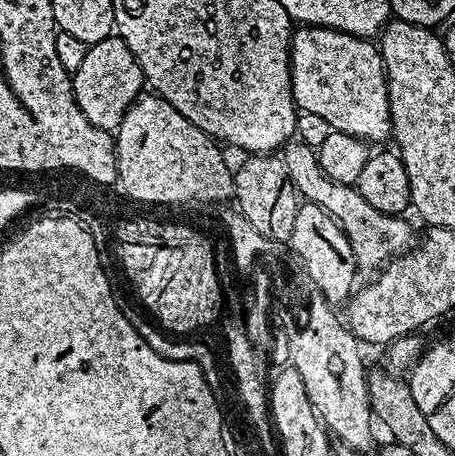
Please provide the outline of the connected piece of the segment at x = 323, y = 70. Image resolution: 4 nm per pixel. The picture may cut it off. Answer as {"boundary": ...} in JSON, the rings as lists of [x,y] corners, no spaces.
{"boundary":[[[306,25],[294,32],[293,47],[289,50],[289,66],[293,72],[293,98],[300,112],[320,115],[335,133],[346,133],[370,143],[390,140],[393,124],[389,118],[389,81],[385,78],[380,48],[372,40],[338,29],[324,29],[321,25]]]}

